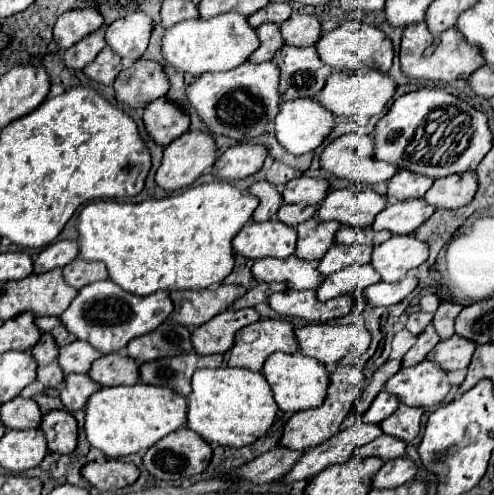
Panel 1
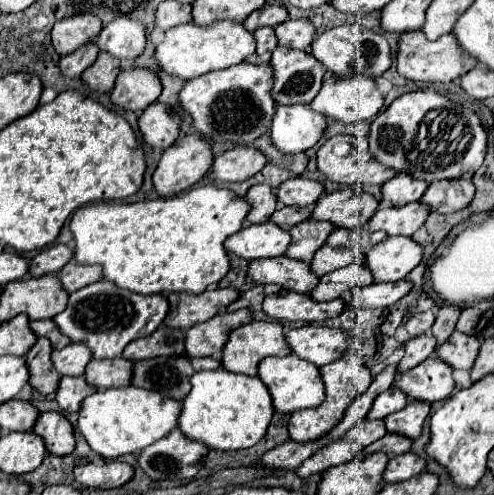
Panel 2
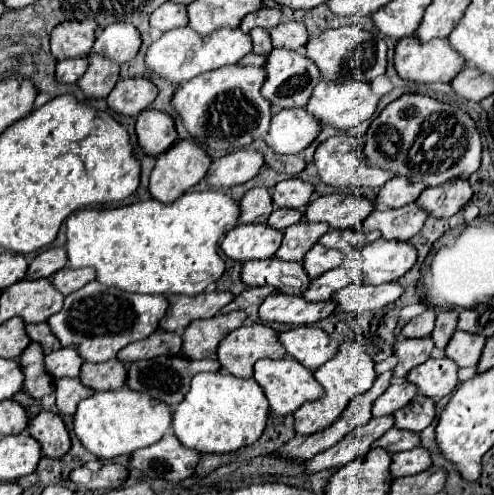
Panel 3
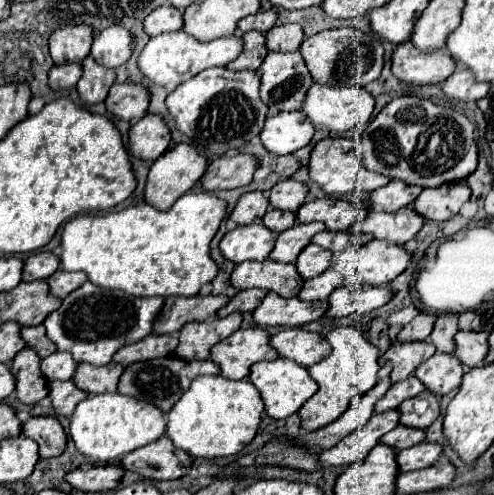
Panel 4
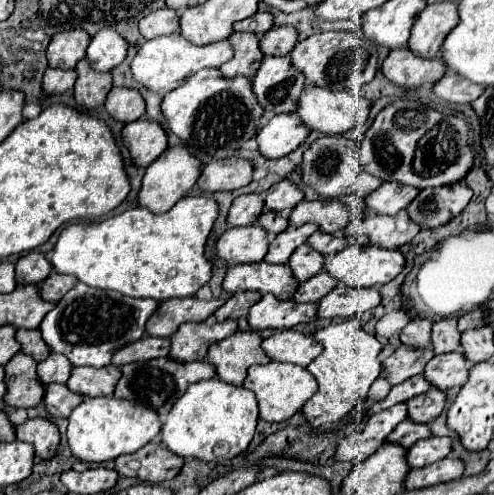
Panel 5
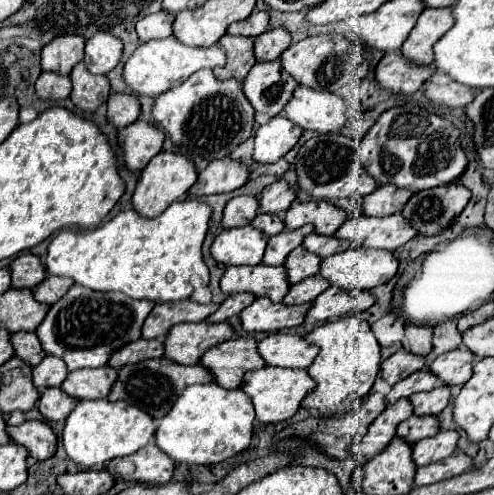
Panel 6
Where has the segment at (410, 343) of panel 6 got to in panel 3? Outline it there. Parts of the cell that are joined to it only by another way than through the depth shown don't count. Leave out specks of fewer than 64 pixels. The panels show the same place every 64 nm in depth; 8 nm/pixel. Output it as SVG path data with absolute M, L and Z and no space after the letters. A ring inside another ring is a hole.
M428 308L424 314L416 316L414 320L410 320L410 322L402 328L402 336L404 336L404 338L426 338L426 336L430 336L430 332L432 332L432 328L434 328L434 318L436 318L434 310Z

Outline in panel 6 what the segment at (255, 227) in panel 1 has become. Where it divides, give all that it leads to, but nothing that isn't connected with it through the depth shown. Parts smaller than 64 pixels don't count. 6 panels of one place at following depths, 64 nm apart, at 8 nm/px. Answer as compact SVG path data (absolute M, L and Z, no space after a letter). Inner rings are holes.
M248 224L218 234L212 242L210 252L214 260L222 262L224 266L254 266L262 262L266 242L268 238Z

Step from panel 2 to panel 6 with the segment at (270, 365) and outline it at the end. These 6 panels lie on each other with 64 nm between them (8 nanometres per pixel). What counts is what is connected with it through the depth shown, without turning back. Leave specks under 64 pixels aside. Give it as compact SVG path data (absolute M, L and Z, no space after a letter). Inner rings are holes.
M264 366L256 372L248 372L242 380L240 386L248 398L254 404L256 410L256 418L264 424L274 424L274 422L284 422L288 418L292 418L296 414L296 410L300 408L302 398L314 388L312 378L308 376L306 370L298 370L298 368L278 368L278 366Z

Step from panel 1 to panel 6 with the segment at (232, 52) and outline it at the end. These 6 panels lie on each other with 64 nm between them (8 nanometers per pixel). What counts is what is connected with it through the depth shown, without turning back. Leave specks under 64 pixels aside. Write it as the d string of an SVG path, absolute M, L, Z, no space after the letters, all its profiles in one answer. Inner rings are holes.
M168 36L164 40L150 40L148 44L142 44L136 48L136 52L126 60L122 78L132 88L134 94L144 96L158 96L164 90L170 90L174 86L180 86L190 74L202 70L202 68L214 68L224 64L224 52L220 46L210 48L192 48L180 44L174 36Z

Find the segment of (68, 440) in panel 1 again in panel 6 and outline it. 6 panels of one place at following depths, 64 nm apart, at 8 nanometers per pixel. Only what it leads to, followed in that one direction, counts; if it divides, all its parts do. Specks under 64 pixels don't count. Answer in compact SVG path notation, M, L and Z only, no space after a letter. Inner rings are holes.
M30 420L20 426L8 426L10 442L28 450L34 460L46 460L56 452L56 434L46 422Z

